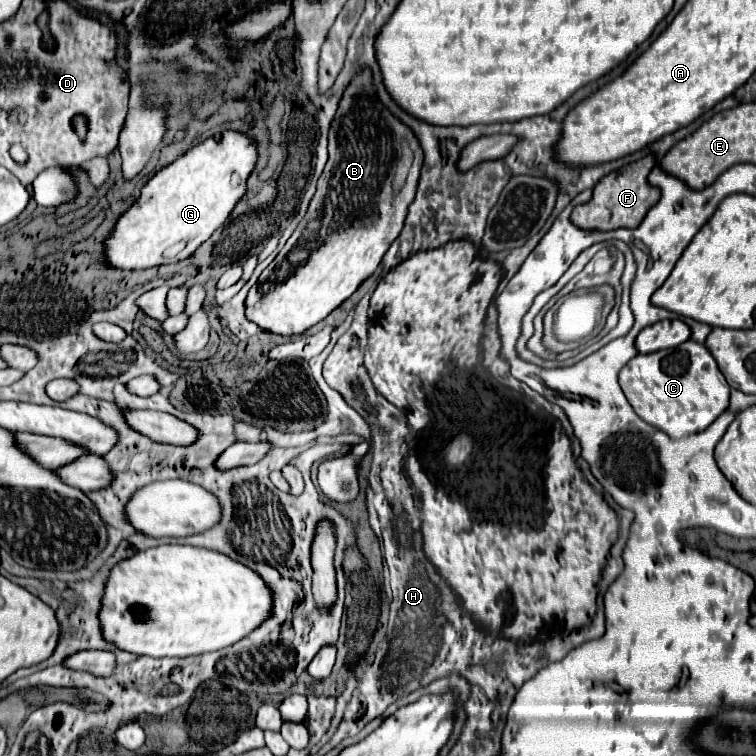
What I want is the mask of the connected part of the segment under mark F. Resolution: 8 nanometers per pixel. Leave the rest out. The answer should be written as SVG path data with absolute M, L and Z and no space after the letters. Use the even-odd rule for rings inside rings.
M644 156L642 160L628 164L616 172L610 172L594 186L592 200L580 204L572 210L570 222L584 230L616 230L616 228L638 228L648 210L658 202L660 190L648 184L648 172L654 168L654 156Z

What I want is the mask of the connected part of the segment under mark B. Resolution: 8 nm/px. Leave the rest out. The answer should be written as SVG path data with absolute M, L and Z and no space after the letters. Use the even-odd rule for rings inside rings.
M370 72L356 74L344 92L332 120L328 152L330 158L318 180L308 214L292 232L282 252L262 270L244 302L246 318L270 334L304 334L350 298L376 272L382 256L400 234L408 204L412 204L416 194L424 154L412 130L380 104ZM402 140L408 142L414 162L404 188L394 196L392 178L402 158ZM310 220L316 220L316 234L310 230Z

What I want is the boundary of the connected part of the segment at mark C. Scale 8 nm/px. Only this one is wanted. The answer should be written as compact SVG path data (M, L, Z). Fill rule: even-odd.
M688 340L676 348L634 356L620 370L620 386L634 412L670 438L682 438L708 428L726 408L730 386L704 344Z

